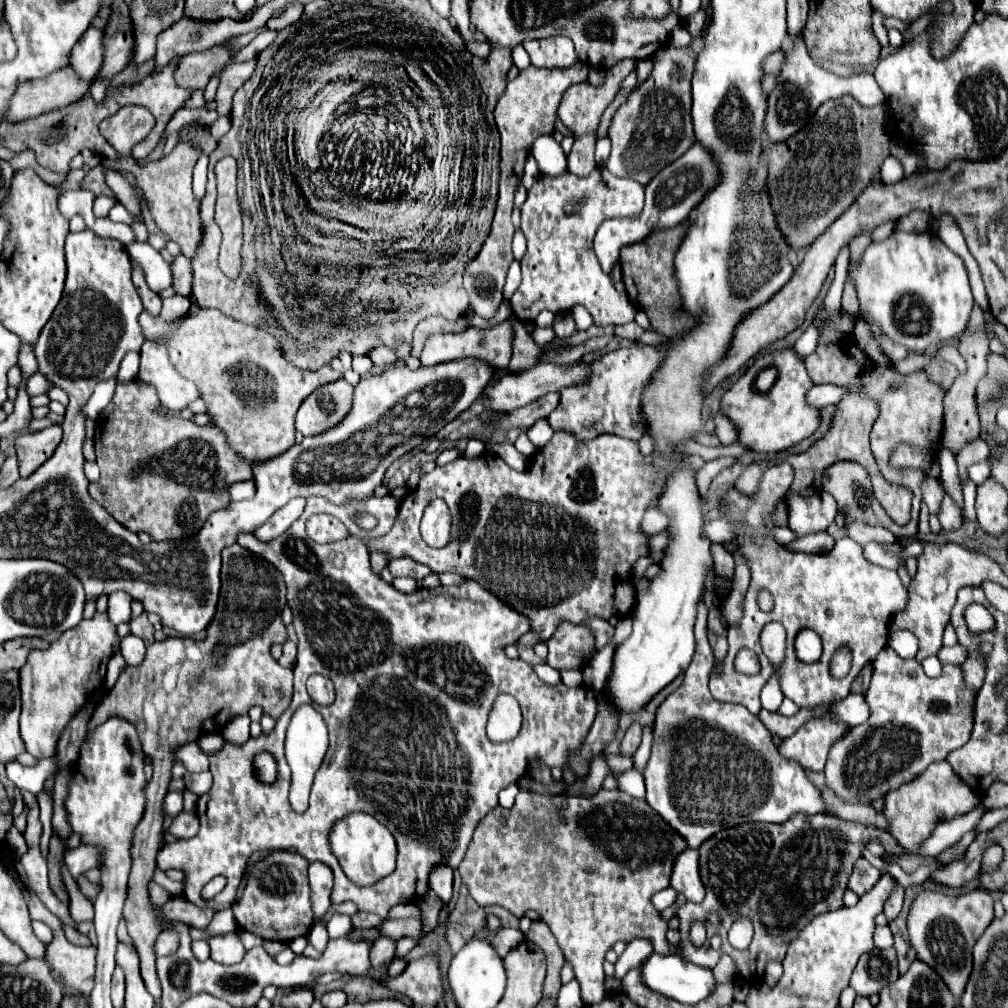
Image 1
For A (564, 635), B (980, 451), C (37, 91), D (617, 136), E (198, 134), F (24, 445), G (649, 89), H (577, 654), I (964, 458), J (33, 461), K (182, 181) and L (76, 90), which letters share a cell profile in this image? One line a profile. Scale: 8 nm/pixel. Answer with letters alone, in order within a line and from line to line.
A H
B I
C L
D G
E
F J
K

